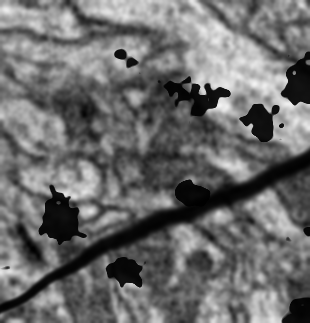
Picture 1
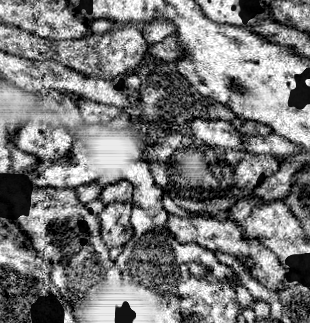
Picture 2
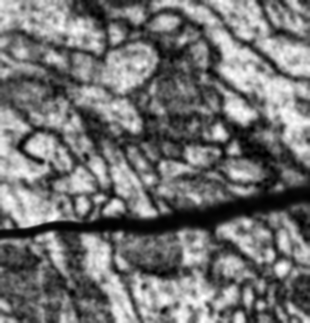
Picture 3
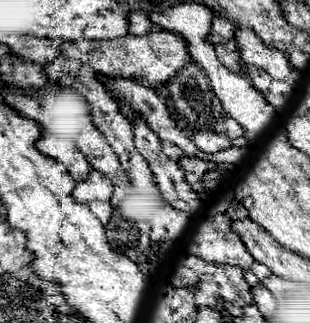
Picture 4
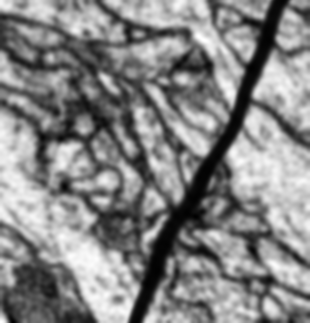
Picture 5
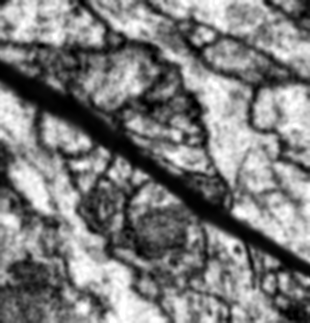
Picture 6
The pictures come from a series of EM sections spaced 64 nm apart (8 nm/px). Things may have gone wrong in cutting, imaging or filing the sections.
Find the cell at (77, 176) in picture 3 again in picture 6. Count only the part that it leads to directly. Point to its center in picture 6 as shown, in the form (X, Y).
(98, 161)

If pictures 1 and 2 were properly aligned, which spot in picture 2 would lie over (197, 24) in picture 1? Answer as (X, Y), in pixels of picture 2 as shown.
(178, 18)

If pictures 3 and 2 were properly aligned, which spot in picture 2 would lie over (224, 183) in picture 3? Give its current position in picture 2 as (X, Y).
(224, 152)

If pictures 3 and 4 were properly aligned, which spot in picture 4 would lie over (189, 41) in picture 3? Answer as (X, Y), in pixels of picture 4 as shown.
(210, 40)

